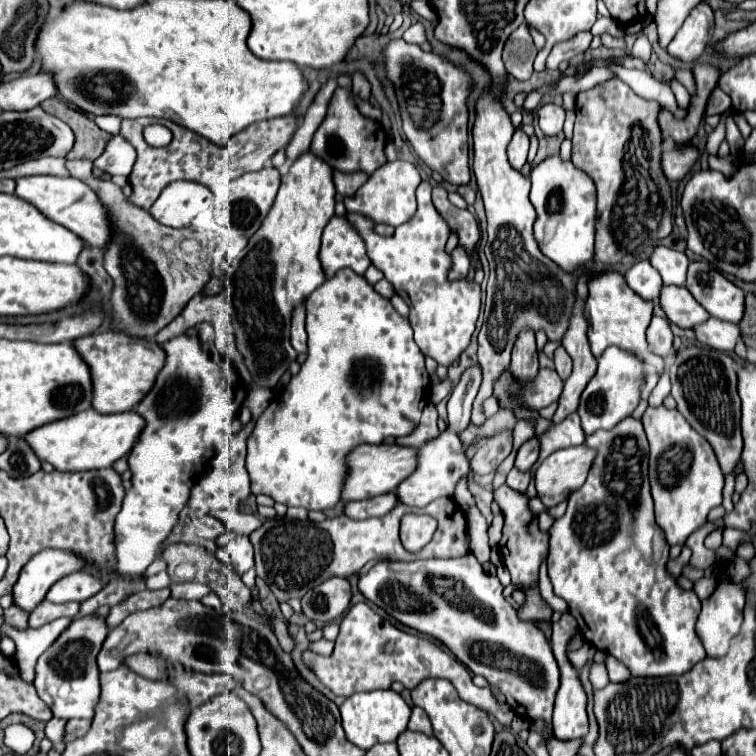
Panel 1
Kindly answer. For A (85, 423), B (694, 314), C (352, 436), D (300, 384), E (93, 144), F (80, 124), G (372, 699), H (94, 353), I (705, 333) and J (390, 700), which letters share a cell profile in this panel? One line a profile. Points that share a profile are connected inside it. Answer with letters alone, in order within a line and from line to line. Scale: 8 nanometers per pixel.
A
B
C D
E F
G J
H
I

